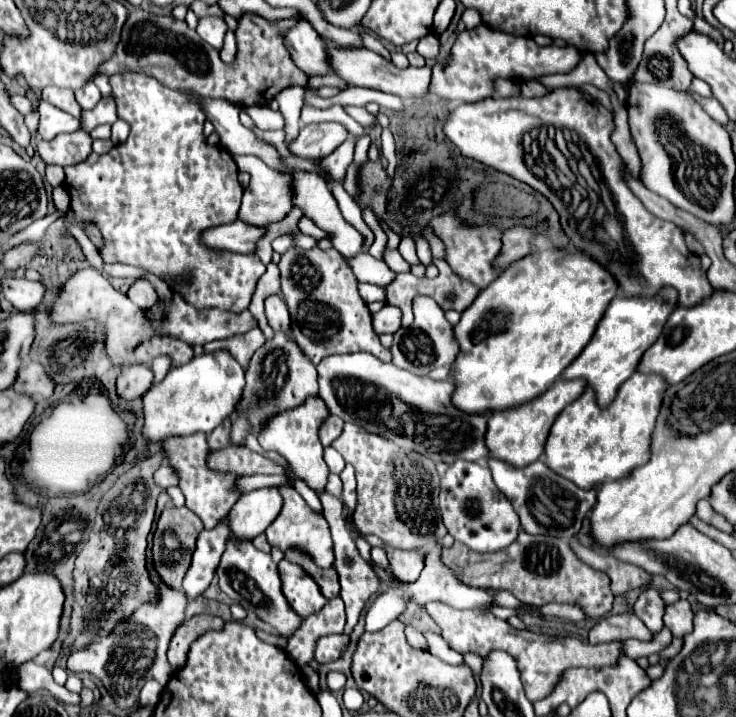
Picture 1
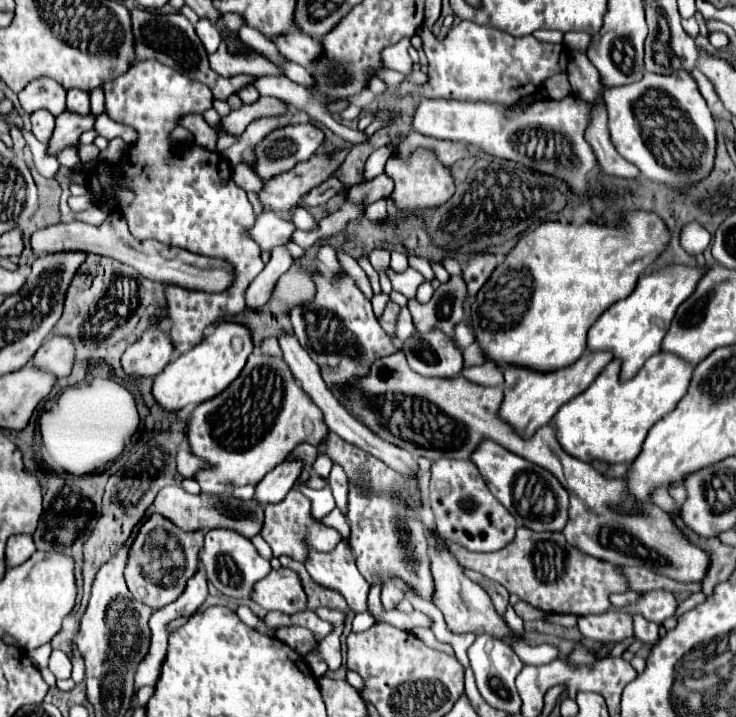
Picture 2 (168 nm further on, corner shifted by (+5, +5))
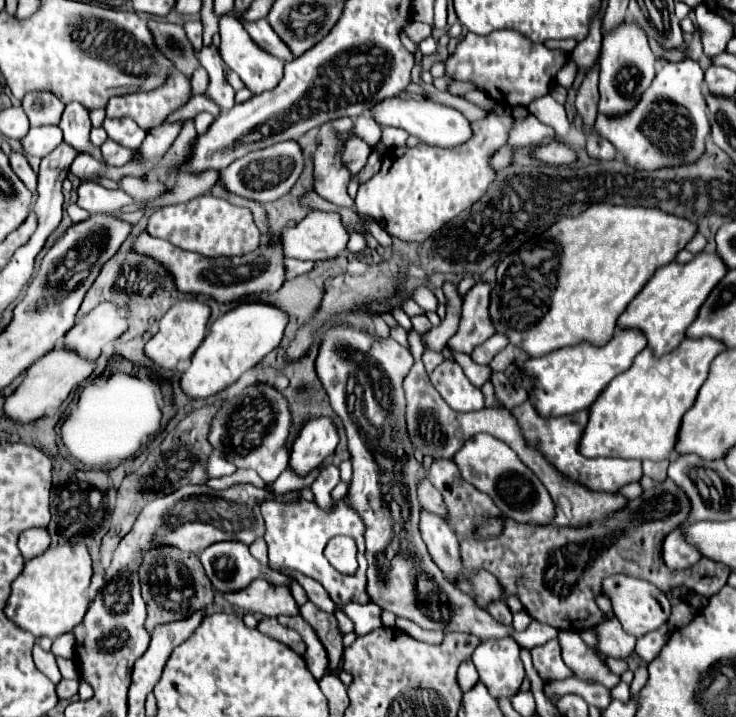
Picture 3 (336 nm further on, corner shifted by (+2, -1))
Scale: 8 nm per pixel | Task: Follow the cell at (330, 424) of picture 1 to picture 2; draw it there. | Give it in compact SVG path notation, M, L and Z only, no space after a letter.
M257 350L247 358L241 374L231 382L227 390L223 390L223 394L219 394L219 398L199 404L187 418L189 452L207 462L207 468L195 472L195 480L201 484L201 492L211 496L225 496L227 484L239 488L263 480L263 476L281 464L285 454L291 452L297 444L307 442L319 446L327 432L329 430L323 422L323 414L319 414L319 406L315 406L315 402L303 394L303 388L299 382L295 382L287 362L279 356L265 356Z

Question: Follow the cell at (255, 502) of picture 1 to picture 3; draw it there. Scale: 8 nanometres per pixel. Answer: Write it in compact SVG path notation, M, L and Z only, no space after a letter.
M328 416L310 418L300 436L292 444L290 454L290 468L296 470L300 476L306 476L310 470L320 466L328 456L334 454L340 438L336 432L336 424Z

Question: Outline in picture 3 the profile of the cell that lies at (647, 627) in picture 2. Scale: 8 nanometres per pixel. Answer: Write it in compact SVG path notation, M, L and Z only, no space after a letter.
M662 626L662 628L654 630L654 632L648 632L646 636L638 638L638 642L636 642L636 654L638 654L644 662L652 662L652 660L660 654L660 650L662 650L662 646L666 644L668 636L670 636L668 626Z

